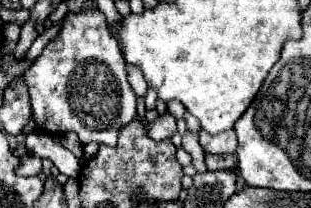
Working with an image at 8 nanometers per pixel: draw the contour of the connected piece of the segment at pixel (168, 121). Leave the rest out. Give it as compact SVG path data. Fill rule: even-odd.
M165 112L163 116L159 116L153 122L145 122L145 128L149 132L149 138L165 140L165 138L171 138L177 132L177 122L175 122L173 116L169 116L169 112Z

